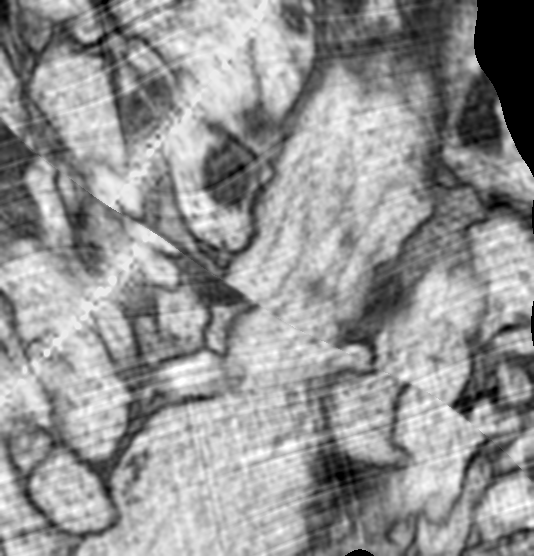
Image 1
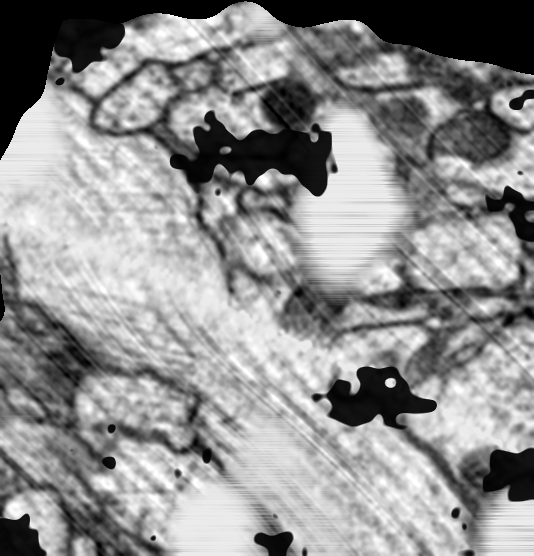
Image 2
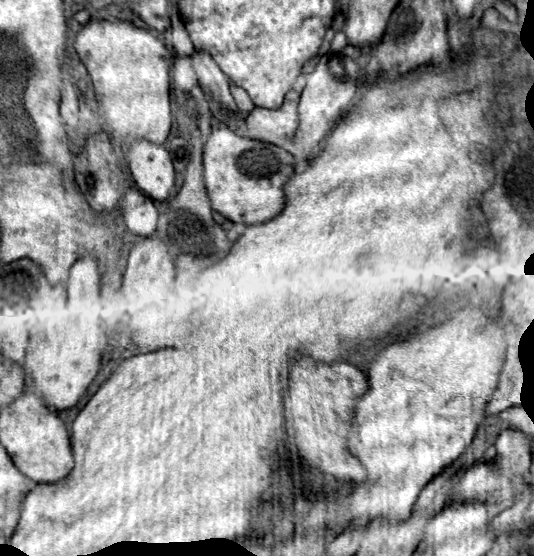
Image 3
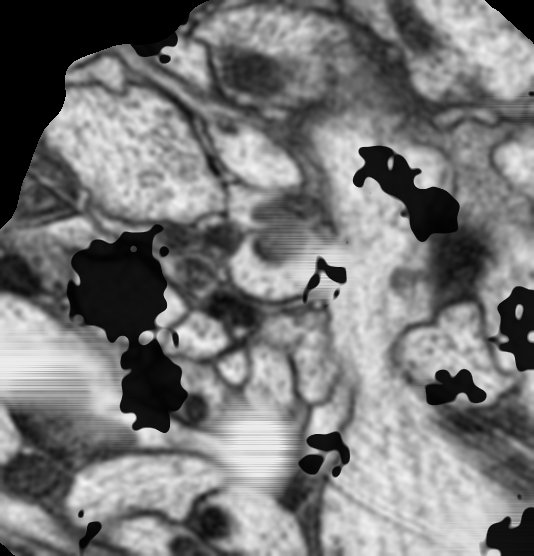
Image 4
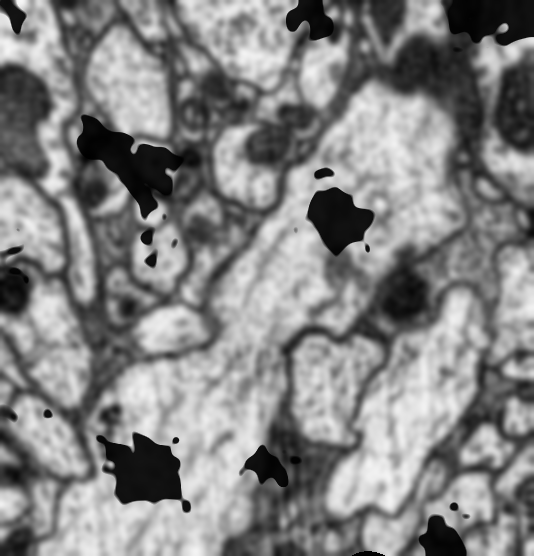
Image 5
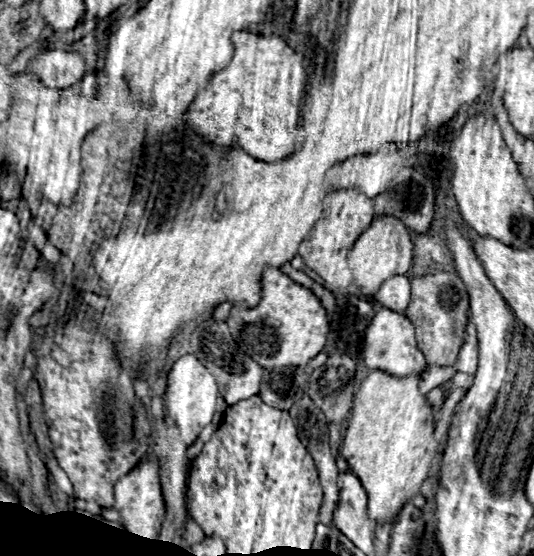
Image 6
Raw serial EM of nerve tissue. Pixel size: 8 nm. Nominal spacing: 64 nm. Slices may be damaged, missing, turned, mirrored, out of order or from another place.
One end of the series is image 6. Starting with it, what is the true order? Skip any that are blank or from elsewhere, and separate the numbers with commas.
6, 4, 5, 1, 3, 2

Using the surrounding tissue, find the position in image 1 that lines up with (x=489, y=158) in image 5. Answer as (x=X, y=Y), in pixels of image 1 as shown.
(x=449, y=152)

